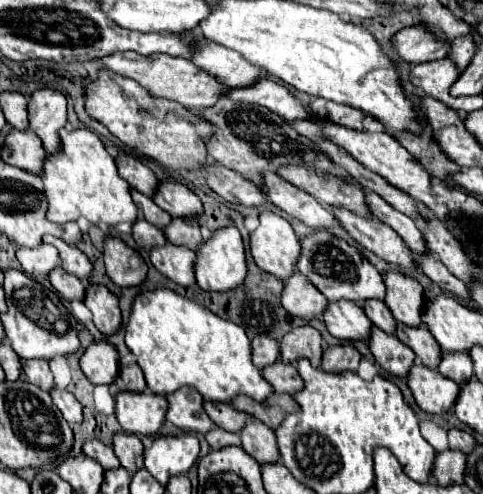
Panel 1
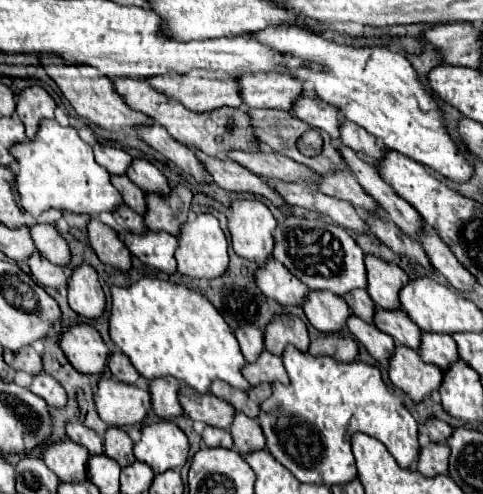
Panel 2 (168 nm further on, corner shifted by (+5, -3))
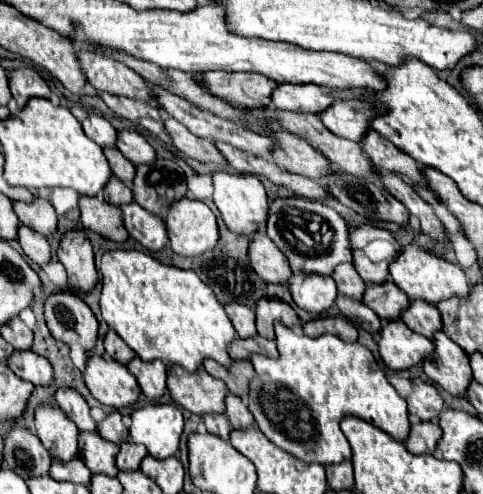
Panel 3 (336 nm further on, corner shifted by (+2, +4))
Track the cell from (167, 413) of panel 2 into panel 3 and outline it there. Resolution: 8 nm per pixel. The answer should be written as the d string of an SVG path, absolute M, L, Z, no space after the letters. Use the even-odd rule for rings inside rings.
M135 357L133 361L129 361L127 369L133 373L133 377L137 379L137 383L147 399L155 401L167 391L167 387L165 387L167 369L165 369L163 361L141 361L139 357Z

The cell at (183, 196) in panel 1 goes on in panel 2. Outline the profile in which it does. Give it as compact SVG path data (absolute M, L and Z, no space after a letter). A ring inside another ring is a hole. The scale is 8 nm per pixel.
M136 158L132 160L126 176L142 190L142 192L154 192L160 194L162 198L170 196L170 184L166 180L166 176L148 160L144 158Z

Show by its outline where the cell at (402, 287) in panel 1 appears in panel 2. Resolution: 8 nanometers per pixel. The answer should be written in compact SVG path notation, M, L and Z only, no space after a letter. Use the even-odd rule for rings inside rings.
M366 256L368 294L376 306L384 310L398 310L402 304L398 292L410 282L408 274L396 264L388 264L376 256Z

